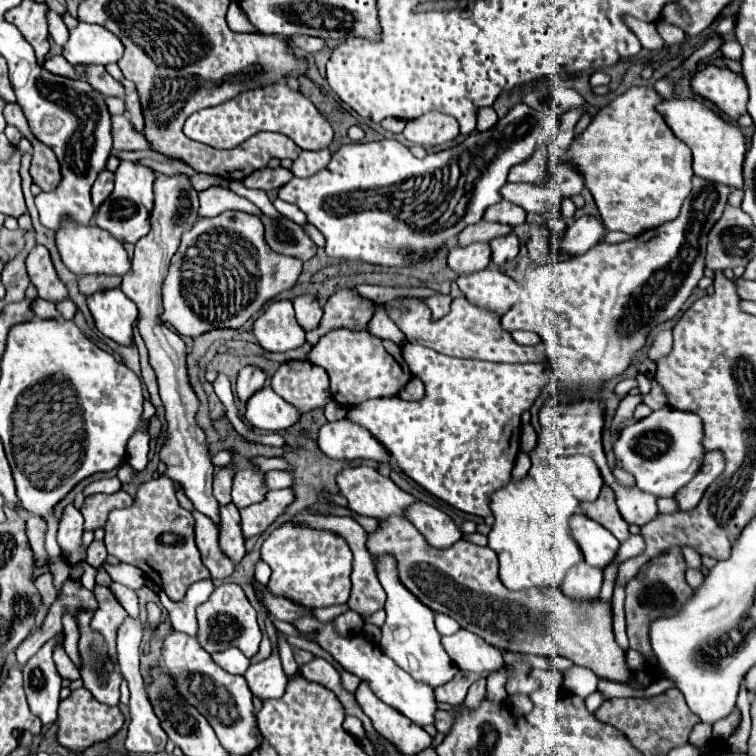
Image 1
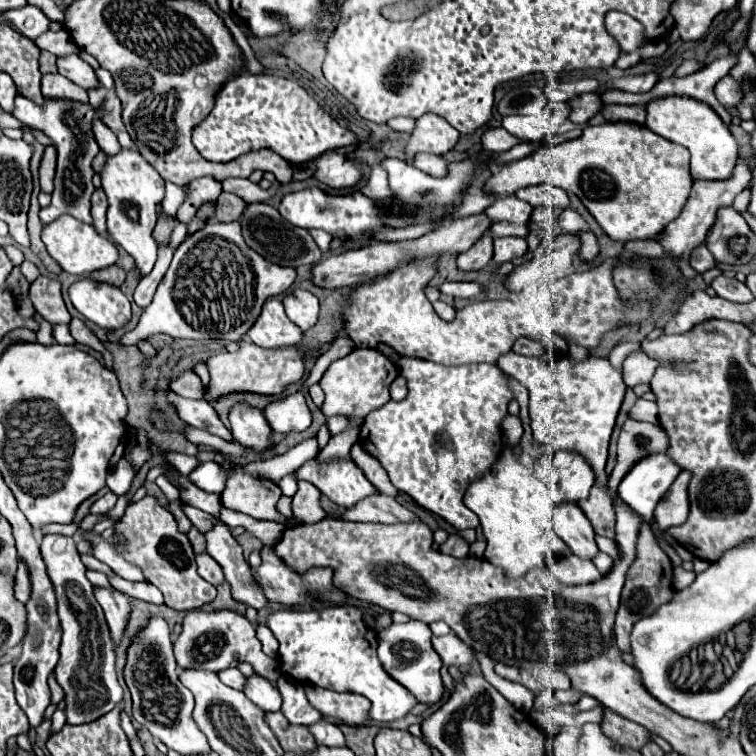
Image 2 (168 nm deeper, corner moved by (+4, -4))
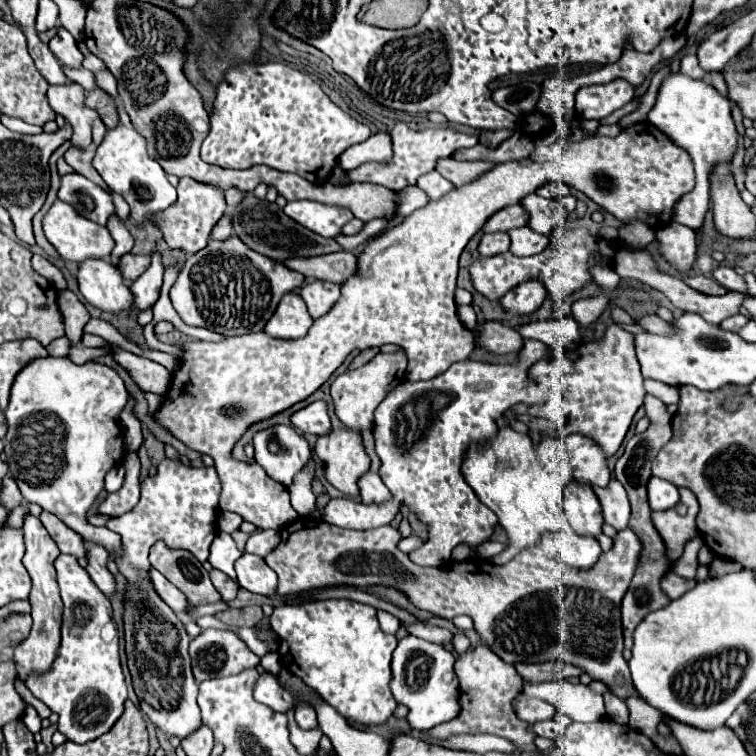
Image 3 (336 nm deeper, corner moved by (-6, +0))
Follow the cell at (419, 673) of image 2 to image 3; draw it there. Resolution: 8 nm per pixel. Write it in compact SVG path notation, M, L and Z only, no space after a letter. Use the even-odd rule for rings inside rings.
M405 635L397 649L393 651L393 681L391 691L397 699L397 703L403 703L409 707L407 721L413 729L431 729L439 723L451 721L459 713L459 681L453 671L455 657L451 651L447 651L441 645L423 641L415 635Z

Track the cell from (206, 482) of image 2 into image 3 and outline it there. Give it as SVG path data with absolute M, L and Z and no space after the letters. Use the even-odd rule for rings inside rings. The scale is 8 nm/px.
M163 459L161 465L157 467L157 475L155 477L147 477L141 483L141 499L139 503L125 515L115 517L107 523L107 527L115 533L121 535L123 539L123 557L115 559L115 563L119 565L119 571L127 577L129 587L127 587L127 595L125 595L125 649L127 649L127 665L133 677L133 689L139 697L139 705L141 711L163 731L169 735L175 735L179 739L189 737L191 733L195 733L203 721L201 721L201 713L197 707L197 693L199 687L195 683L195 677L191 673L191 659L187 653L189 647L189 635L185 633L183 623L177 619L177 615L173 613L173 609L169 605L163 605L161 597L155 593L155 589L151 589L151 583L147 581L147 569L149 565L149 549L155 541L165 541L169 547L179 547L179 549L187 549L191 551L195 557L199 557L199 561L205 561L209 557L209 545L217 533L217 515L219 515L219 493L221 493L221 481L219 475L215 471L215 467L187 467L187 465L177 465L171 459Z

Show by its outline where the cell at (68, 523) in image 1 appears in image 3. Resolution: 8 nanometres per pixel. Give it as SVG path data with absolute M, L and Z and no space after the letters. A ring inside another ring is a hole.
M61 553L55 559L55 569L65 605L61 647L51 671L33 675L27 687L37 699L49 705L51 711L59 713L59 731L65 733L69 741L87 743L107 733L123 713L127 687L119 661L119 633L113 621L111 601L99 593L99 587L91 581L85 567L81 567L73 555Z

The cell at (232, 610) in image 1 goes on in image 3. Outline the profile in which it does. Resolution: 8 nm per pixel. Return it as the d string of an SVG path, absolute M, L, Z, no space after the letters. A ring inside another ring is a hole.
M203 629L189 645L189 655L193 661L193 675L201 683L205 679L213 677L227 677L237 675L243 669L253 669L261 663L261 657L257 657L245 641L231 629Z

